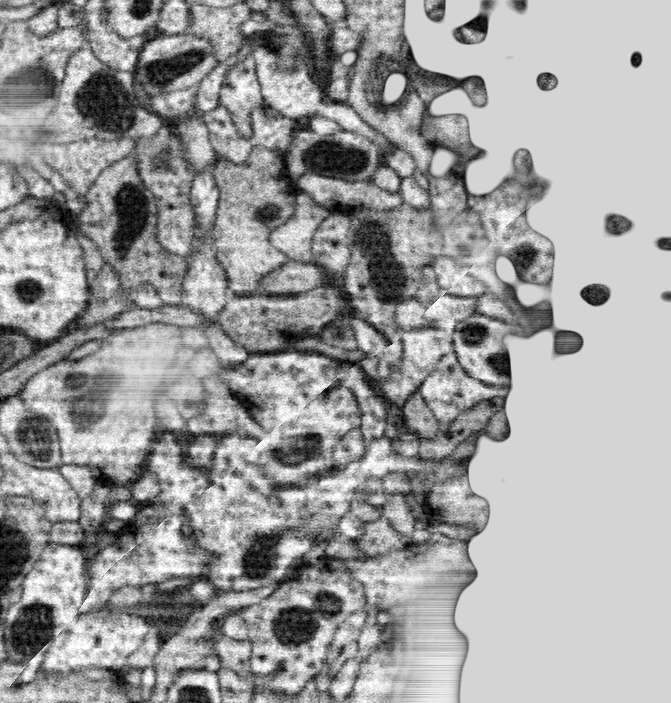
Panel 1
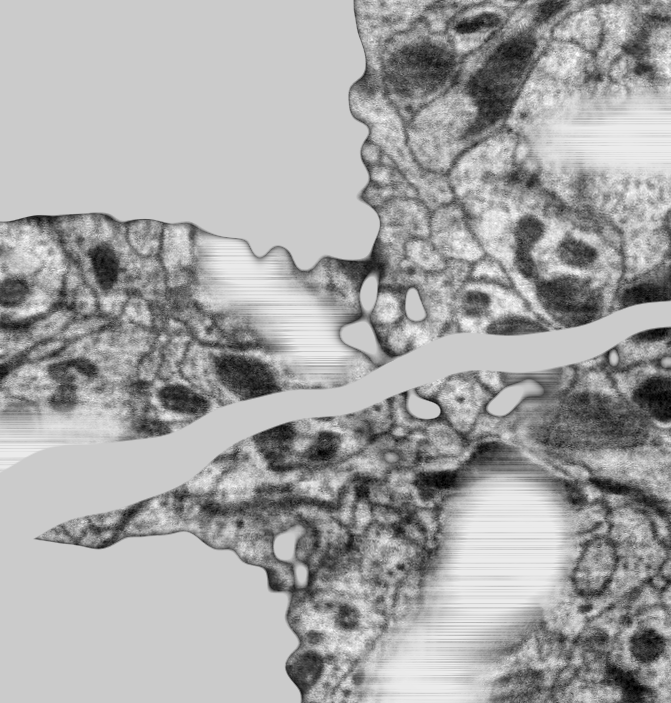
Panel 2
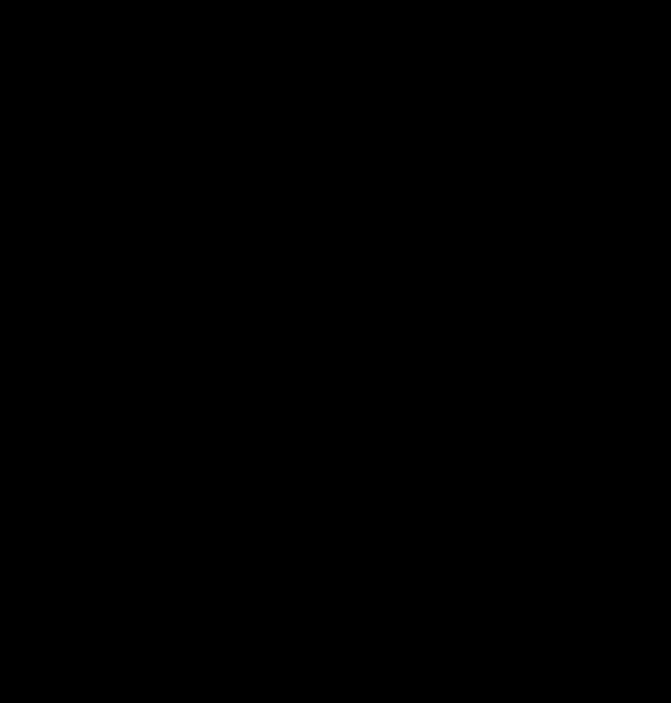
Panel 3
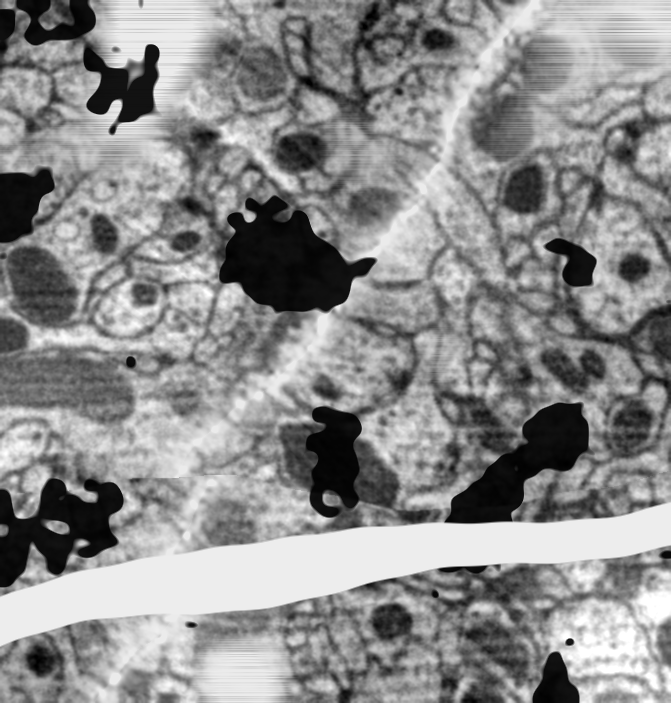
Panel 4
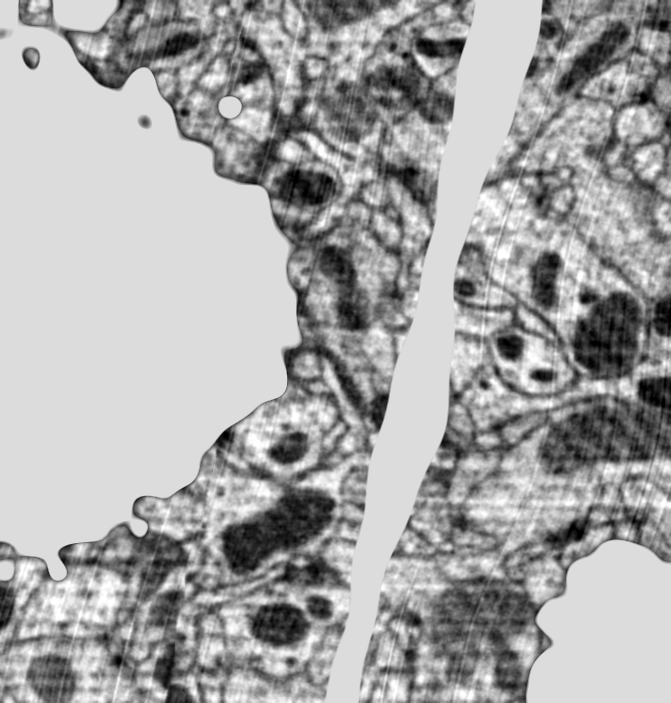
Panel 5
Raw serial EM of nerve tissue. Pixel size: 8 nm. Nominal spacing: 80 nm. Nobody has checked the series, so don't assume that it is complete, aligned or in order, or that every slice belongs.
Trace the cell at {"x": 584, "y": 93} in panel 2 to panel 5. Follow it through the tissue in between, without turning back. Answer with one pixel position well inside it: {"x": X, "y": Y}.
{"x": 613, "y": 217}

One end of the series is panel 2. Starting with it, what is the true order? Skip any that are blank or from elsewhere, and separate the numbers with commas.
2, 1, 5, 4

